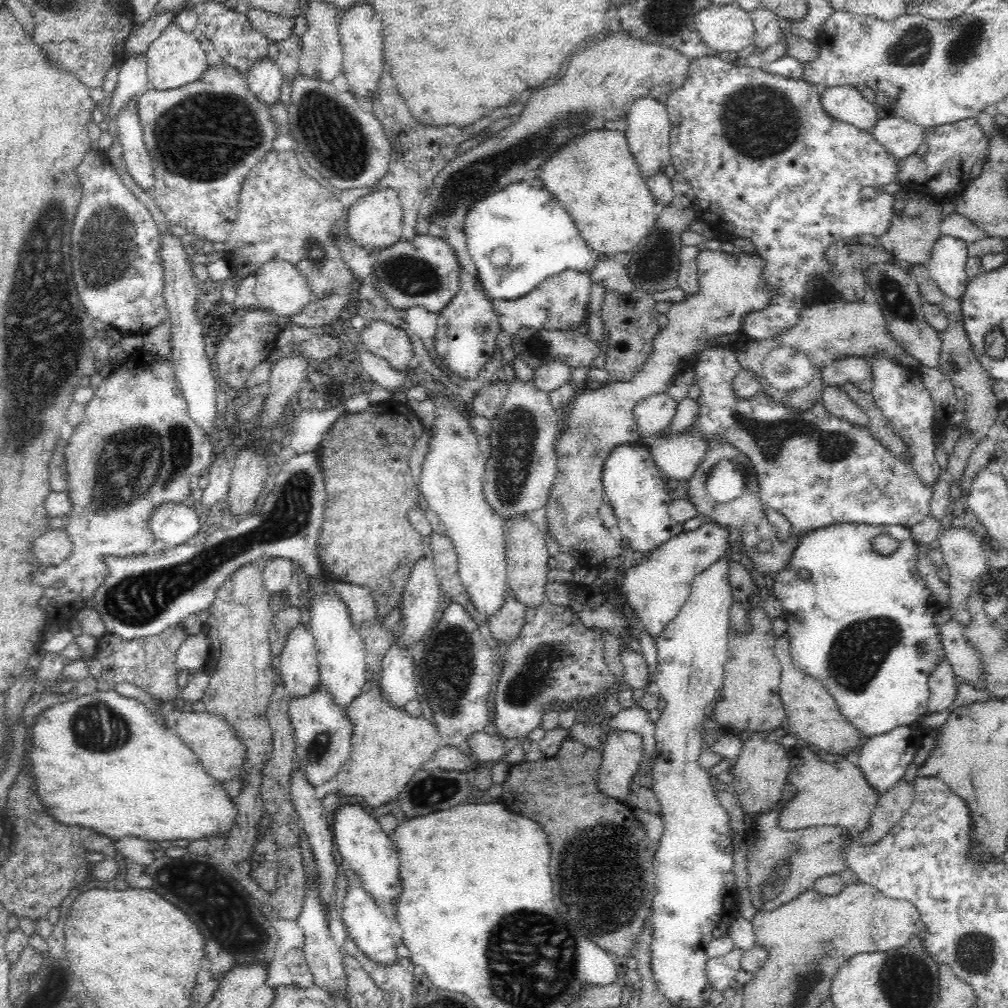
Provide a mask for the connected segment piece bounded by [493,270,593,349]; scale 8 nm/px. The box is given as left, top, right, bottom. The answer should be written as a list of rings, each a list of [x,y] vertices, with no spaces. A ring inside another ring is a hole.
[[[565,270],[560,274],[552,275],[543,280],[534,290],[526,296],[516,299],[497,299],[493,300],[493,309],[500,314],[500,334],[496,344],[501,349],[511,344],[513,334],[520,327],[532,328],[536,330],[571,330],[576,326],[586,322],[586,310],[590,300],[590,275],[580,273],[576,270]]]

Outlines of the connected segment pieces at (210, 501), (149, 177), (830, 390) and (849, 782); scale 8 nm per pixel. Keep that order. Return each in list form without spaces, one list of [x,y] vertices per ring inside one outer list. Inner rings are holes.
[[[221,450],[214,455],[213,464],[207,471],[210,483],[203,490],[200,503],[196,505],[201,512],[213,510],[218,513],[216,503],[226,499],[230,486],[231,470],[232,468],[227,462],[226,452]]]
[[[134,96],[130,102],[128,107],[123,107],[115,122],[118,125],[119,142],[123,148],[127,170],[135,183],[142,190],[151,193],[154,186],[154,169],[138,119],[138,96]]]
[[[824,382],[821,393],[820,402],[830,414],[843,418],[856,426],[864,427],[864,429],[869,426],[868,415],[850,399],[850,395],[846,394],[843,388]]]
[[[800,744],[789,750],[790,770],[786,782],[797,788],[792,800],[783,806],[779,825],[782,830],[793,831],[808,827],[841,826],[850,834],[859,835],[869,826],[869,820],[882,793],[864,777],[864,773],[848,759],[827,763],[808,745]]]

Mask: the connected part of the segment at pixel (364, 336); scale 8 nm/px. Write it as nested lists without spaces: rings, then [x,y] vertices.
[[[374,320],[365,325],[359,335],[368,352],[385,358],[398,372],[409,370],[409,362],[415,356],[413,344],[404,330],[382,320]]]

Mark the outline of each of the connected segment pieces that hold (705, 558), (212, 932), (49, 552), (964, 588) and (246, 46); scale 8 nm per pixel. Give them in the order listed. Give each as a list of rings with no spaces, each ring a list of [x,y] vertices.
[[[704,520],[696,530],[684,531],[652,550],[640,563],[625,571],[622,591],[629,606],[639,618],[645,631],[654,639],[665,626],[676,618],[681,606],[688,600],[694,577],[716,561],[724,558],[733,531]]]
[[[184,854],[174,860],[158,858],[146,868],[146,872],[152,876],[150,890],[158,892],[164,900],[184,910],[184,914],[188,914],[188,918],[198,924],[214,979],[222,980],[224,974],[232,970],[232,966],[252,963],[270,966],[273,963],[279,942],[278,932],[272,923],[262,916],[263,910],[258,908],[254,897],[248,896],[248,892],[230,875],[230,869],[223,863],[208,855]]]
[[[65,529],[48,530],[40,538],[36,538],[32,550],[36,560],[45,567],[60,564],[72,552],[73,542],[69,539]]]
[[[952,527],[952,536],[946,533],[940,535],[936,544],[941,548],[943,562],[948,567],[950,578],[947,585],[950,592],[950,603],[948,606],[954,619],[960,621],[962,628],[966,628],[972,622],[972,616],[966,611],[969,595],[972,592],[972,582],[982,574],[987,567],[987,555],[984,556],[980,544],[974,544],[974,532],[972,528],[954,528]]]
[[[212,1],[194,6],[193,11],[198,16],[197,35],[201,39],[210,41],[226,64],[241,73],[246,73],[256,62],[267,57],[267,47],[270,42],[260,32],[254,30],[247,14],[240,14],[229,9],[224,3]]]

